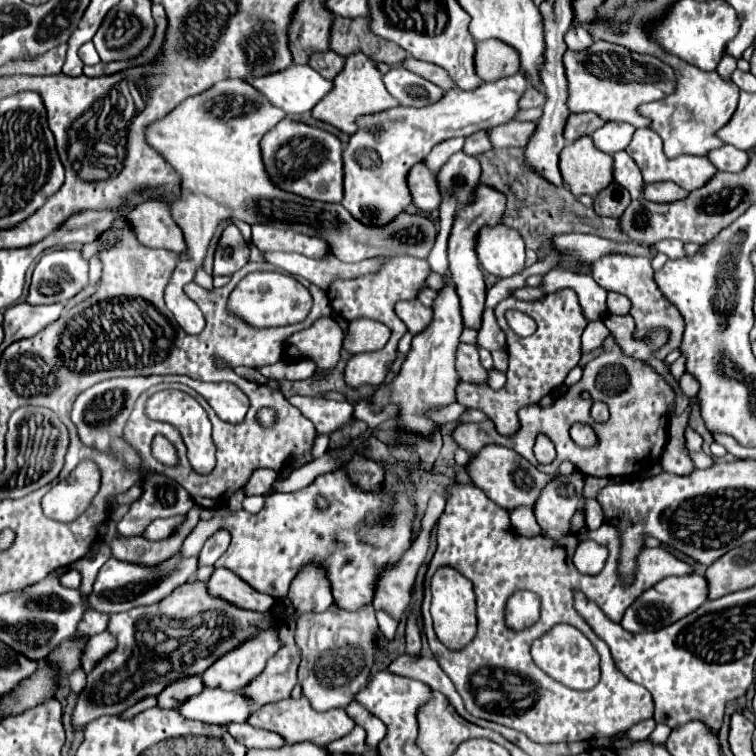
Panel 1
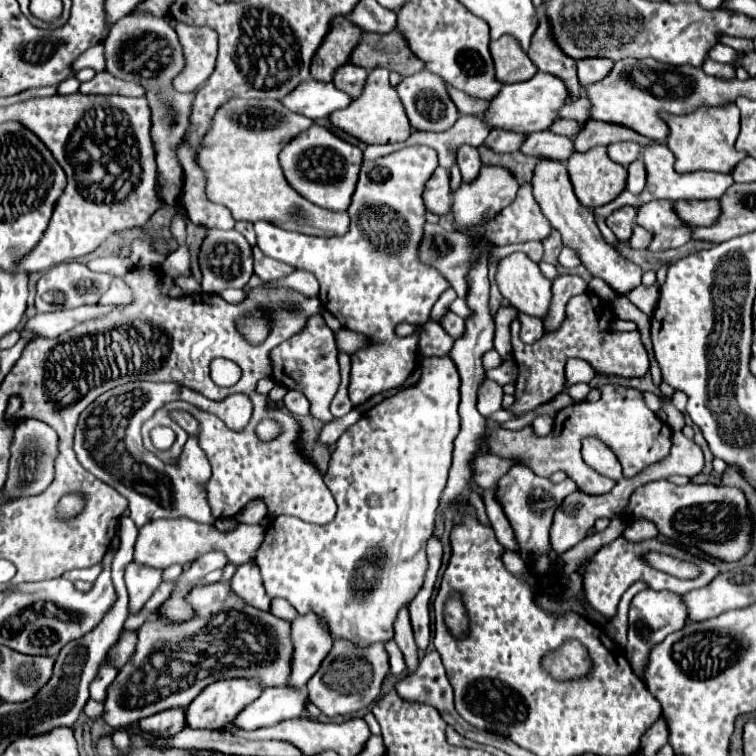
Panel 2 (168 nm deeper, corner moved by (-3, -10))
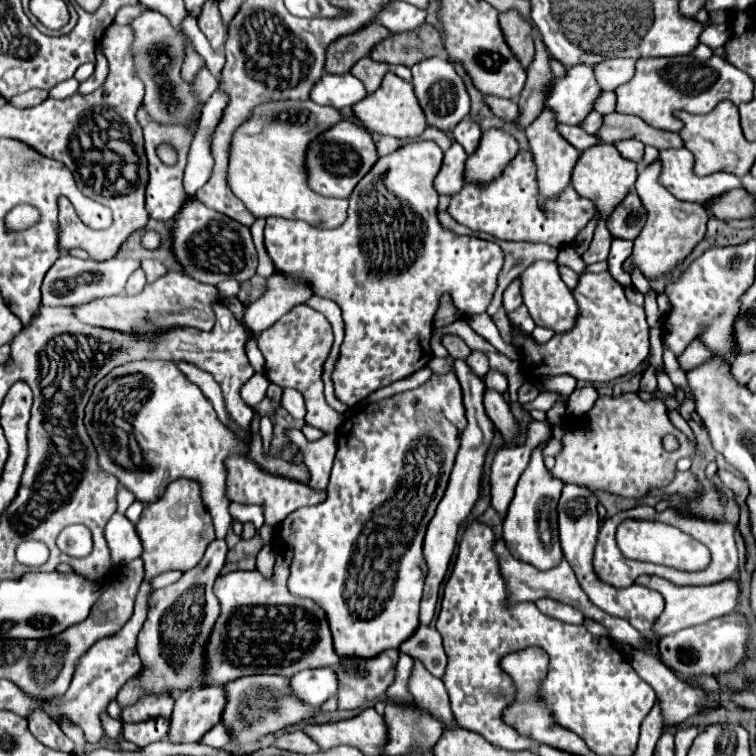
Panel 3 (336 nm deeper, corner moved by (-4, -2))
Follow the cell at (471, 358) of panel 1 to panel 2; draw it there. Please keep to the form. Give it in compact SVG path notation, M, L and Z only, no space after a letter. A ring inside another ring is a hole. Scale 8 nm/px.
M483 378L479 392L477 392L477 410L483 416L489 416L497 410L501 410L501 398L503 398L503 390L497 382L491 382L491 378Z

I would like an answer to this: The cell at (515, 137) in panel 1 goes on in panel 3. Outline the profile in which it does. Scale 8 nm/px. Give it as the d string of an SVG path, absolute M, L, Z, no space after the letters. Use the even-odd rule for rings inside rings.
M560 124L560 126L558 126L558 130L560 130L560 134L562 134L562 136L564 136L564 138L574 146L574 148L578 148L580 152L582 152L582 150L586 150L586 148L590 148L590 146L600 144L600 138L586 134L586 130L582 130L580 126Z

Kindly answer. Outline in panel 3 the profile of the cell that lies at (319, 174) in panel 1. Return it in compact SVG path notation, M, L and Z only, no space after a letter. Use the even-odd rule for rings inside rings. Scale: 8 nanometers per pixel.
M340 122L318 136L308 148L308 182L310 188L322 196L330 198L348 198L354 186L368 174L368 170L376 164L378 152L372 138L372 132L354 122Z

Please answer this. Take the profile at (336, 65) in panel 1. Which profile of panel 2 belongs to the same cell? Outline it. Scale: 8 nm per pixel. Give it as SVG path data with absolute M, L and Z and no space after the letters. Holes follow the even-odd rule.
M347 64L347 66L341 66L337 72L335 72L335 78L333 78L333 84L347 92L349 96L357 98L361 94L361 88L363 88L363 82L367 78L367 70L365 68L359 68L355 64Z

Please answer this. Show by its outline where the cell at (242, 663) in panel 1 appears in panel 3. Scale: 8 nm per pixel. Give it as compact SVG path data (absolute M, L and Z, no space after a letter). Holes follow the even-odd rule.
M206 686L200 690L184 692L176 698L170 718L168 740L176 744L200 742L200 738L216 724L226 704L222 686Z

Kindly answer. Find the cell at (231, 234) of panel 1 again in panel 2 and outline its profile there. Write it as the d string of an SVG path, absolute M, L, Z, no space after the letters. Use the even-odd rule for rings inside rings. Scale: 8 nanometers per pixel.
M209 230L201 254L199 254L199 266L203 272L201 288L207 294L219 294L225 288L245 288L253 274L253 254L249 242L237 232L237 230Z

